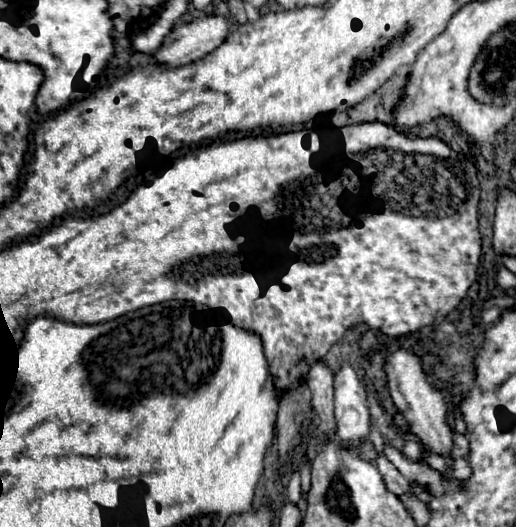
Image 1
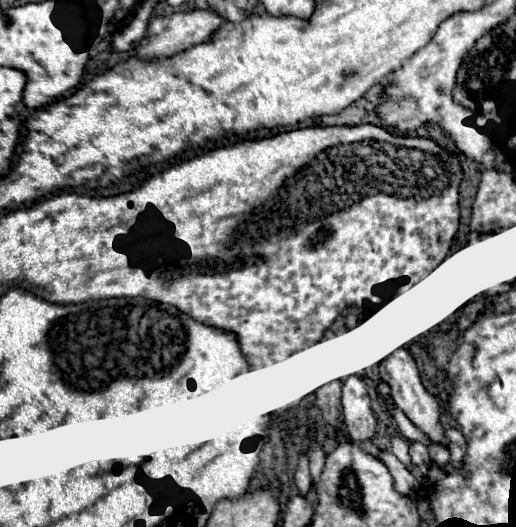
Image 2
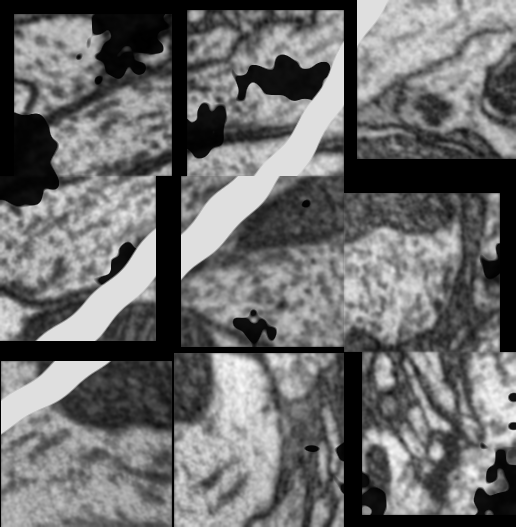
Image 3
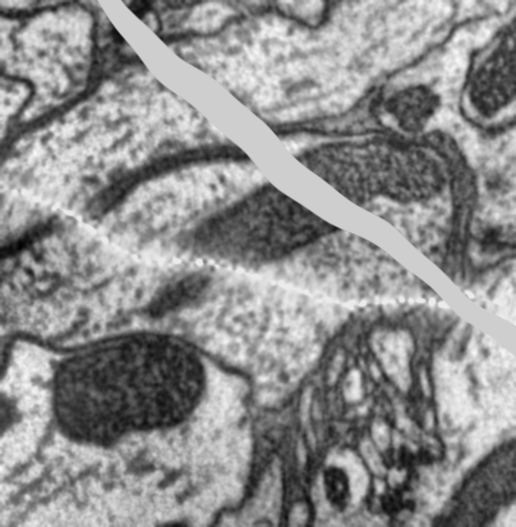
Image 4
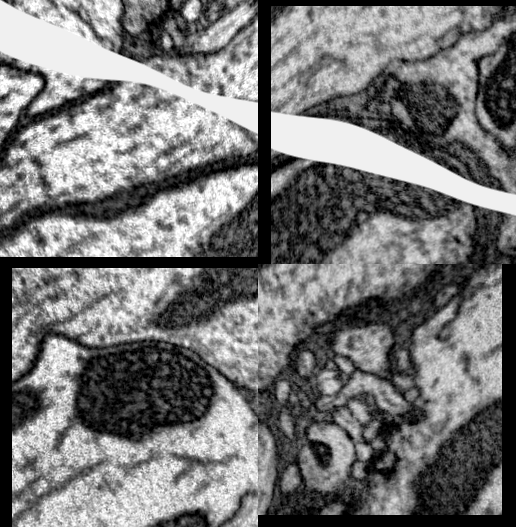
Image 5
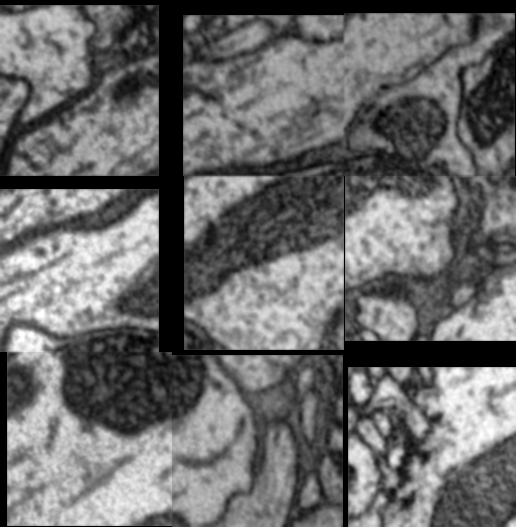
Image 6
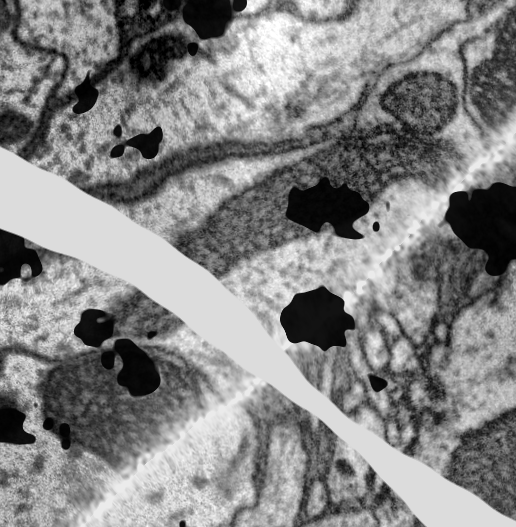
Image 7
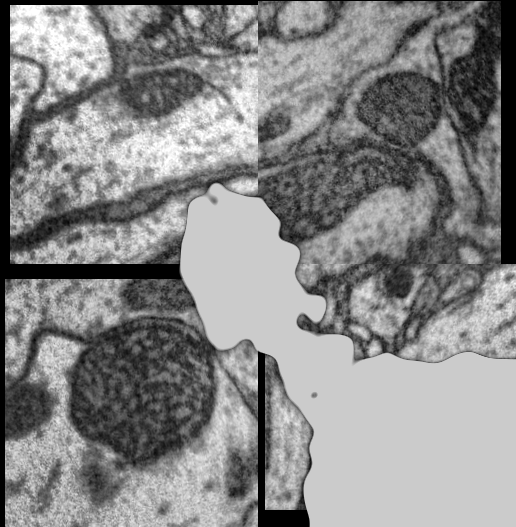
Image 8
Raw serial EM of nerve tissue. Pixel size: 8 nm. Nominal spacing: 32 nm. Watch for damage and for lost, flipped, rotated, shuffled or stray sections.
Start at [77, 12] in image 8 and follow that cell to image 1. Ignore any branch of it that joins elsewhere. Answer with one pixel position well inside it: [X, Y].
[63, 32]

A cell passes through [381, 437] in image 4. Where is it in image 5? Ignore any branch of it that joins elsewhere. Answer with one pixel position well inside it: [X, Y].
[362, 413]

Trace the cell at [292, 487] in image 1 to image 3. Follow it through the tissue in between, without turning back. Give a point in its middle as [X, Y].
[323, 452]

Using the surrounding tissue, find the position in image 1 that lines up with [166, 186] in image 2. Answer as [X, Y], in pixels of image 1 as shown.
[159, 188]

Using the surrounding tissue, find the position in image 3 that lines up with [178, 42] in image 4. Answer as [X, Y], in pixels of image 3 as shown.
[193, 68]

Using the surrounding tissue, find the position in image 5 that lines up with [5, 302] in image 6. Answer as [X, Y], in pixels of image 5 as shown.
[39, 312]

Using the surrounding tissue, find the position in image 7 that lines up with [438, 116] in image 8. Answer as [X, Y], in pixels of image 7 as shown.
[457, 112]

